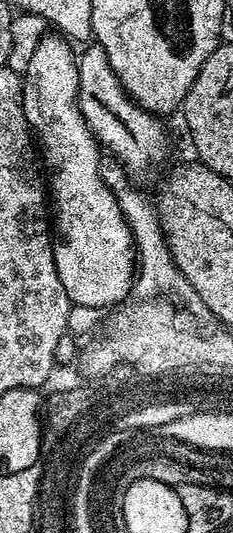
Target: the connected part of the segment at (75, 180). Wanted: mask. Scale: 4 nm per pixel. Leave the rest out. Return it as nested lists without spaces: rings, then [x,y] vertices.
[[[56,33],[45,35],[43,41],[34,51],[30,60],[28,74],[23,76],[24,85],[24,112],[29,128],[34,132],[35,138],[44,142],[42,163],[45,168],[52,170],[50,175],[50,203],[54,208],[54,238],[52,252],[54,265],[58,269],[58,281],[62,281],[62,289],[66,289],[66,297],[77,308],[105,307],[115,308],[123,304],[127,295],[134,291],[134,276],[137,269],[137,250],[132,241],[132,230],[120,208],[117,192],[112,192],[104,184],[100,176],[100,155],[102,148],[92,136],[92,130],[80,112],[78,105],[78,77],[80,65],[77,52],[72,52],[73,44],[67,38]]]

